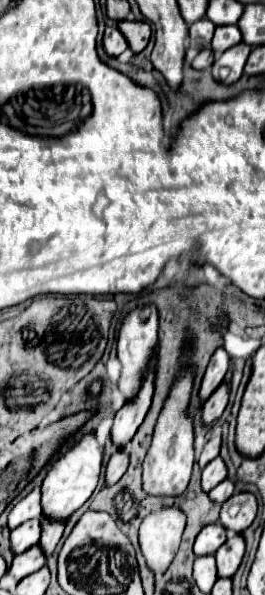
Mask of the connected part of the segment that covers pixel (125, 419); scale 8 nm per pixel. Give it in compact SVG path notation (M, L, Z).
M155 346L153 350L153 360L149 362L147 370L143 372L141 380L143 380L143 386L139 388L139 392L135 394L135 400L129 400L125 402L125 406L117 412L115 416L115 422L113 422L113 428L111 428L111 436L113 436L113 442L117 446L125 446L131 442L133 434L137 432L137 428L141 426L141 422L145 420L145 414L149 412L151 408L151 400L153 400L153 392L155 392L155 370L157 370L157 352L159 352L159 346Z

